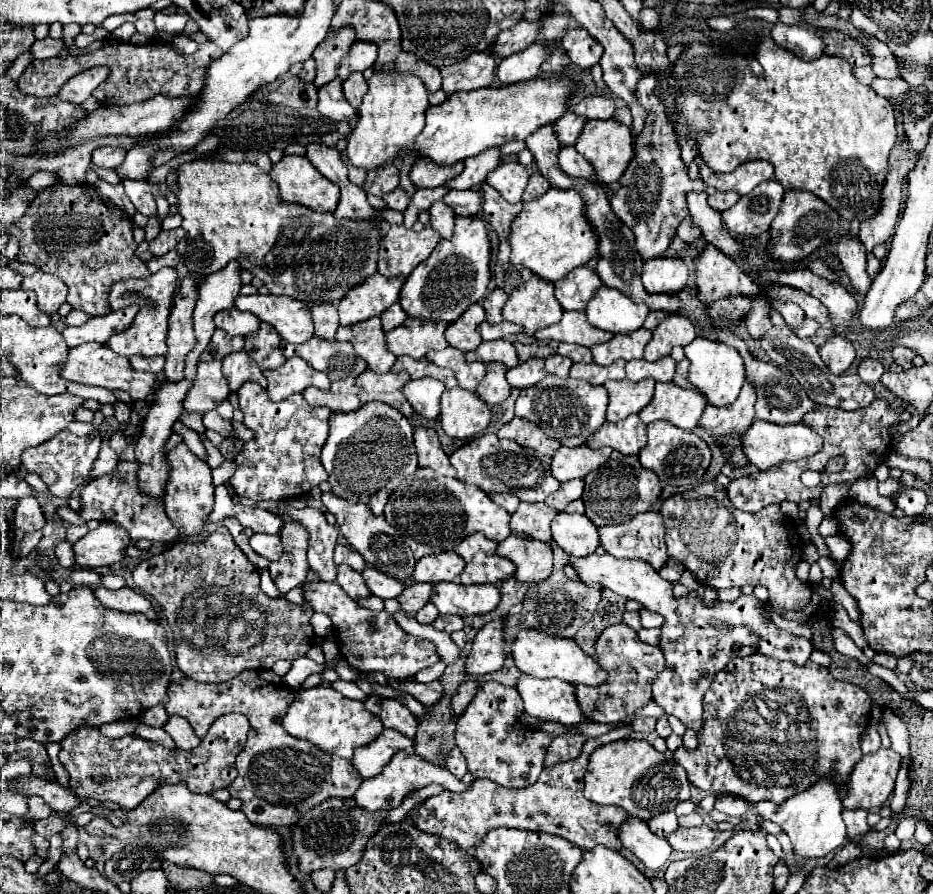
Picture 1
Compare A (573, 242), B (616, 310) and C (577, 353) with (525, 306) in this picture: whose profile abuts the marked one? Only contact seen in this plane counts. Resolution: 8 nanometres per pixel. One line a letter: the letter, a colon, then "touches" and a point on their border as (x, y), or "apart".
A: touches (543, 278)
B: apart
C: apart

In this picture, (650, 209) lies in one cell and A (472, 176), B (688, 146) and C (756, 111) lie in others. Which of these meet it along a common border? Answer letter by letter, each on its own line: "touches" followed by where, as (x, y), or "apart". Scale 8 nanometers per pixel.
A: apart
B: touches (680, 152)
C: touches (674, 128)

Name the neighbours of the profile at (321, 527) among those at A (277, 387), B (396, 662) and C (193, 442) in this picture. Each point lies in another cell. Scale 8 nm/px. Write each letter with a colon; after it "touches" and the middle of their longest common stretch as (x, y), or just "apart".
A: apart
B: touches (325, 580)
C: apart

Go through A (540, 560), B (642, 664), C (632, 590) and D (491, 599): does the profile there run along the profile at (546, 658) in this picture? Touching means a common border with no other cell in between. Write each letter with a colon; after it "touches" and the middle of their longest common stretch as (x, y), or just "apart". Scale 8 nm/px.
A: apart
B: touches (595, 685)
C: apart
D: apart

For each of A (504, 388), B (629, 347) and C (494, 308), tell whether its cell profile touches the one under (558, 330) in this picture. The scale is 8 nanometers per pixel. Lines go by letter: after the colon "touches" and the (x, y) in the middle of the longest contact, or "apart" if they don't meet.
A: apart
B: touches (602, 342)
C: apart

